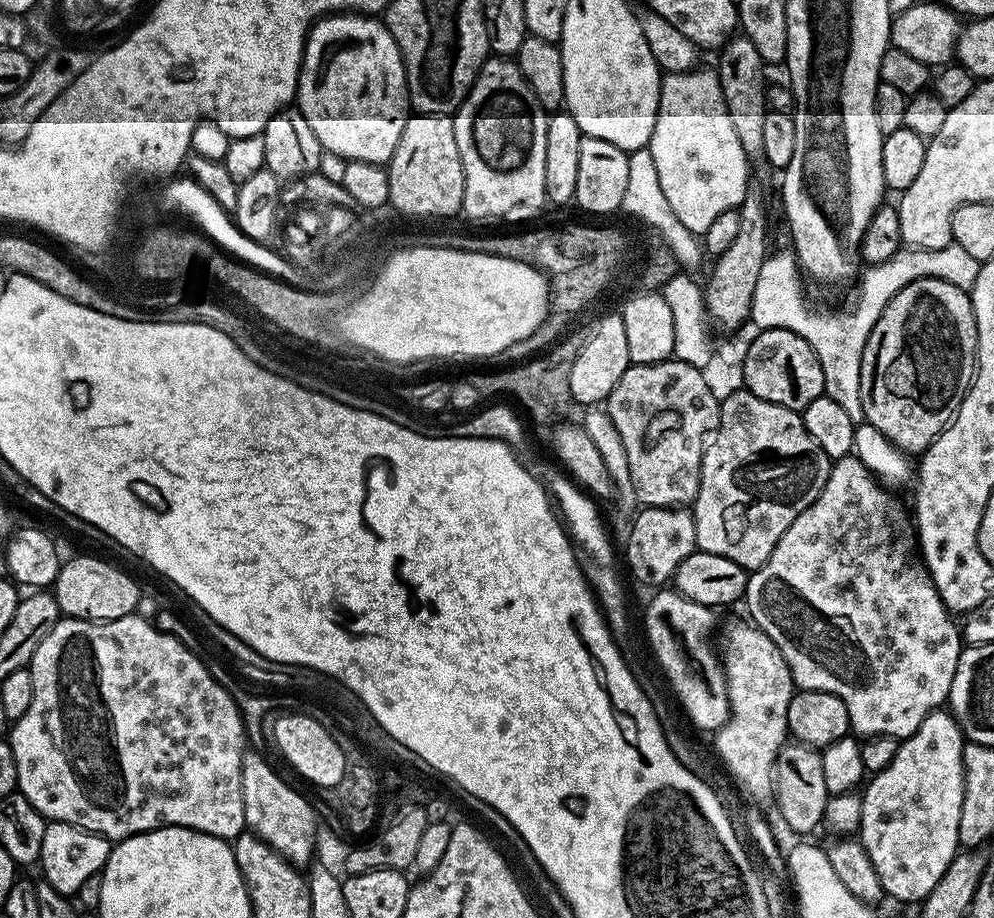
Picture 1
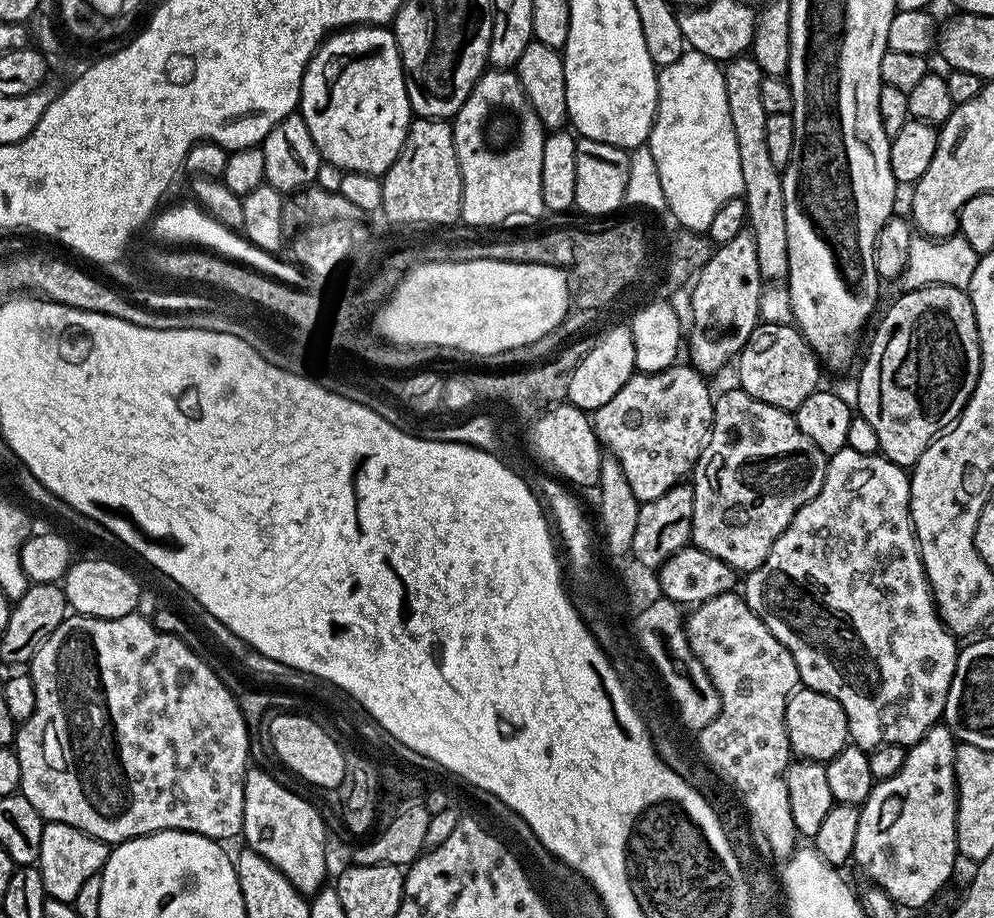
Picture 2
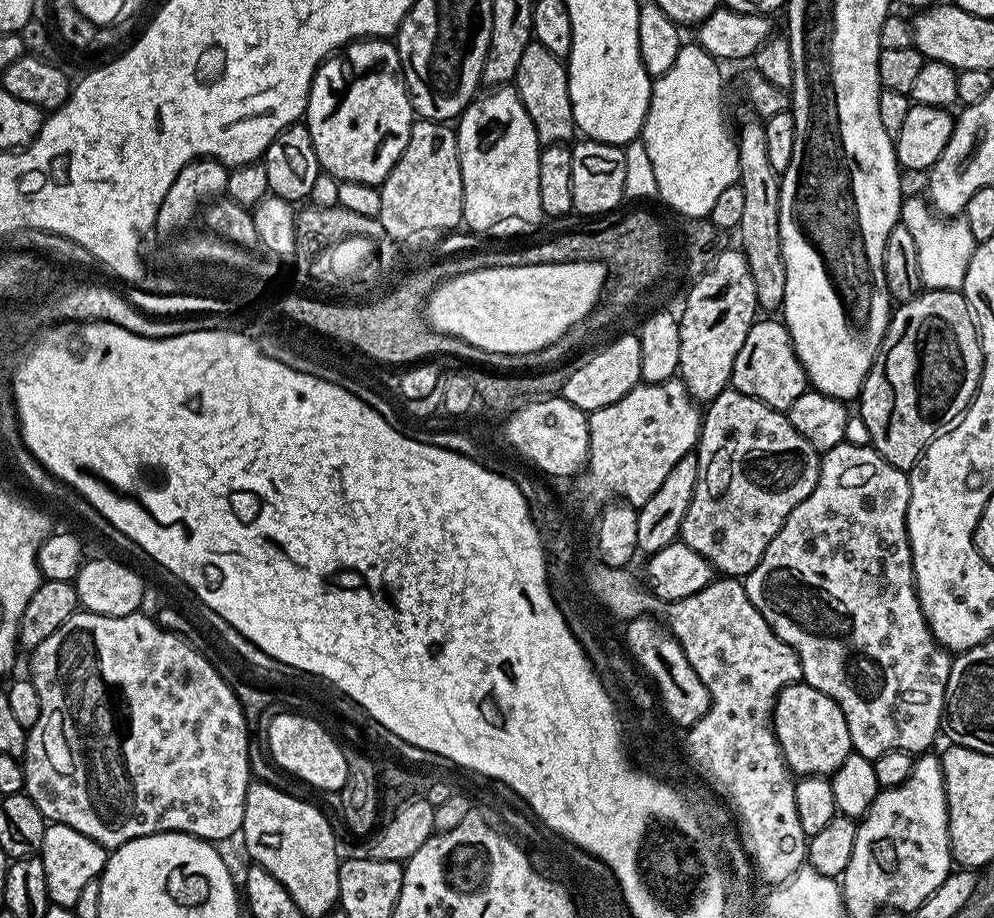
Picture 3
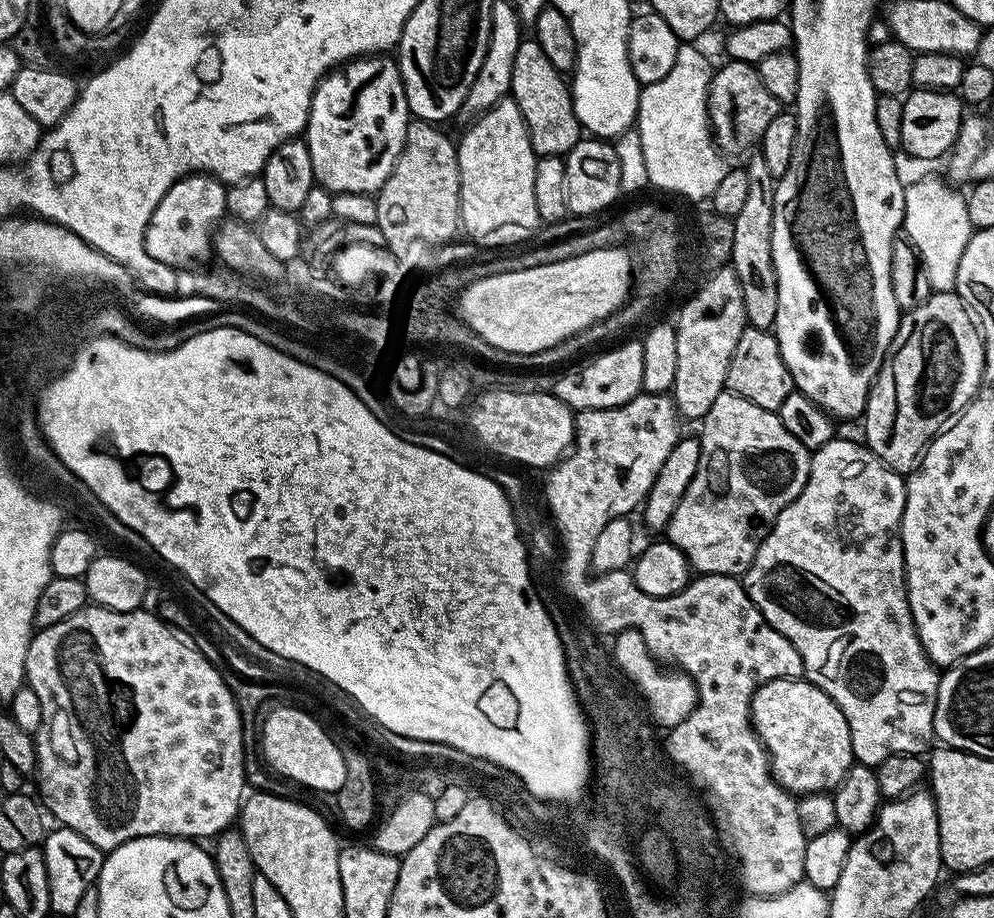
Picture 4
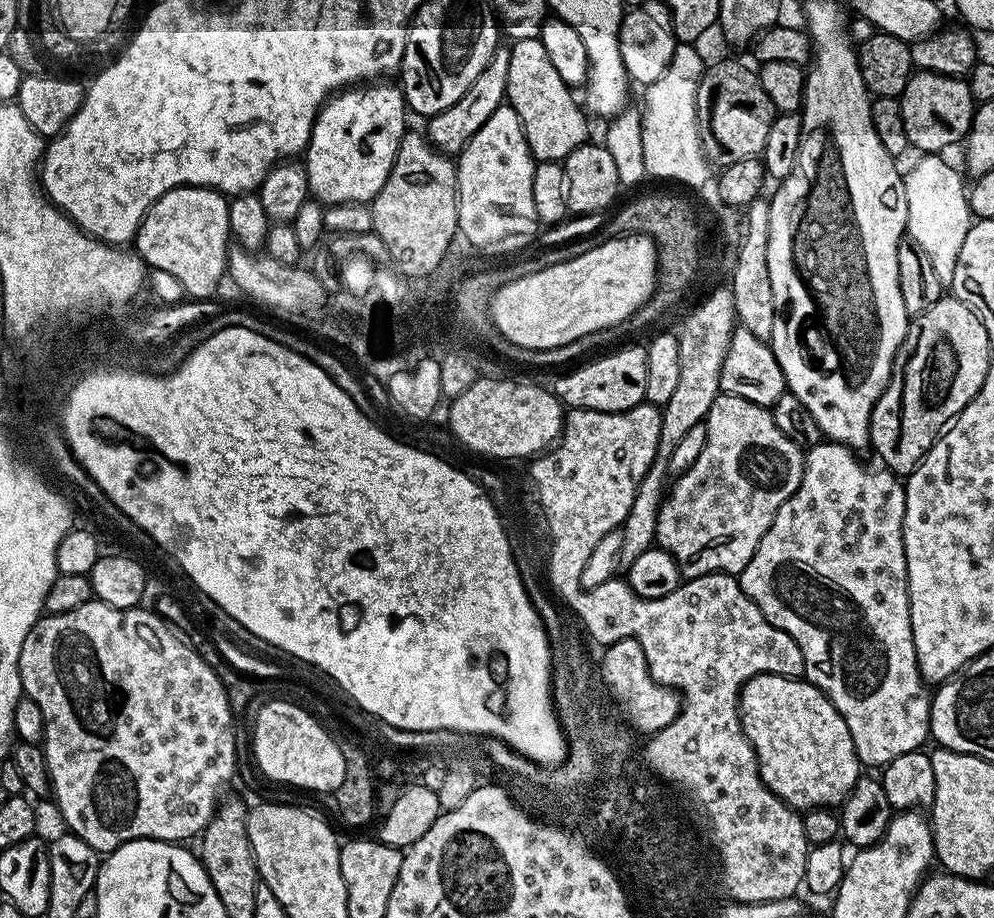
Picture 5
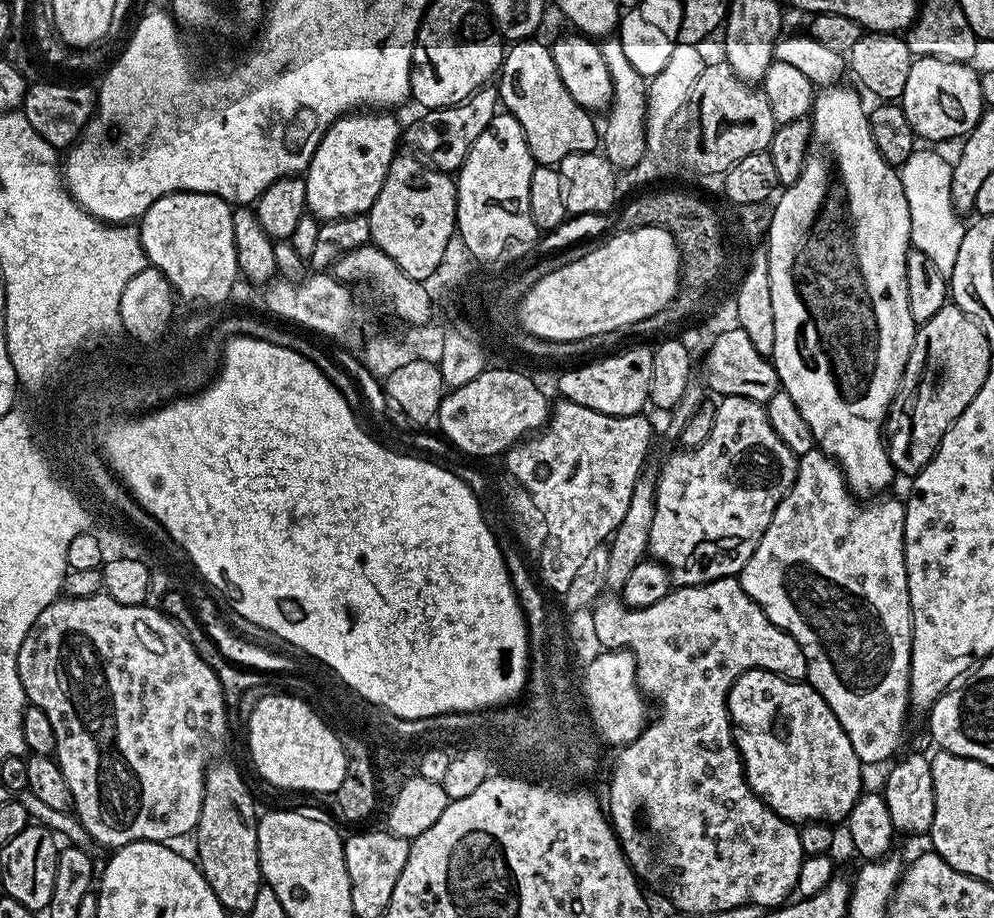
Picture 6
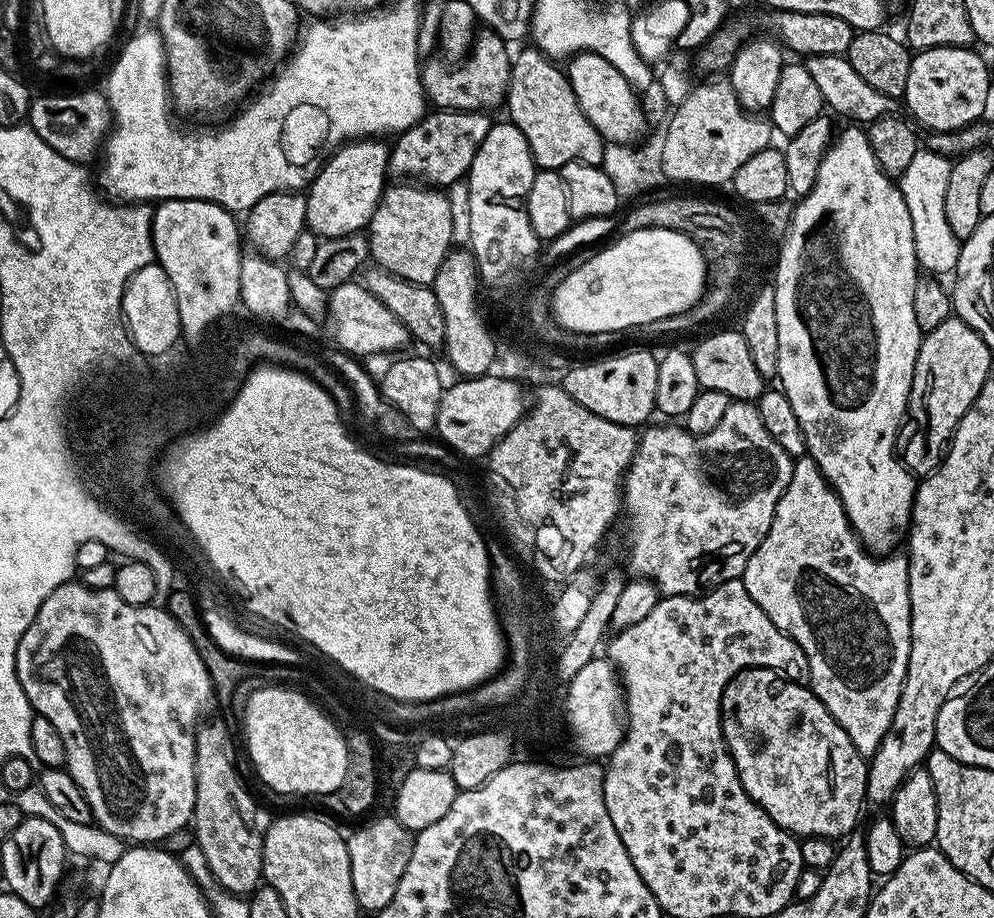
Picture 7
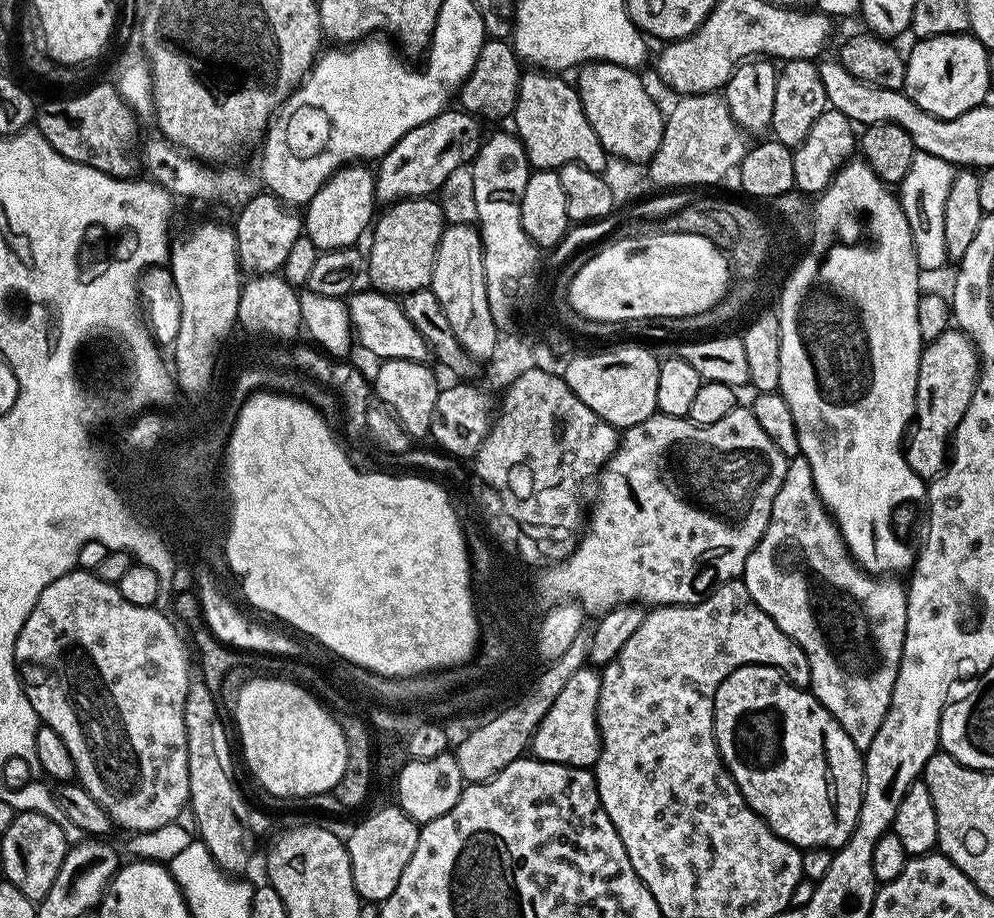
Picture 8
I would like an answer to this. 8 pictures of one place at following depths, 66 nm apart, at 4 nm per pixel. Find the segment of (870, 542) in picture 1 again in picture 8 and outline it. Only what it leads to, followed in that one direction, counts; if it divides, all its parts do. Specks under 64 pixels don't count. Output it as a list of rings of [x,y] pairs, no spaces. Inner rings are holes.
[[[798,455],[791,457],[786,470],[786,478],[782,478],[782,486],[778,486],[778,494],[772,503],[770,522],[762,534],[760,541],[754,546],[754,550],[746,558],[746,566],[742,573],[742,579],[746,590],[750,590],[750,598],[759,608],[785,632],[790,639],[808,656],[810,662],[810,674],[812,683],[810,691],[819,700],[820,705],[828,711],[833,718],[846,730],[850,742],[861,750],[867,750],[870,742],[874,742],[874,734],[878,734],[878,726],[882,726],[882,718],[886,718],[886,710],[890,706],[890,694],[894,694],[894,678],[898,678],[900,659],[902,658],[902,646],[906,638],[906,610],[908,609],[908,594],[903,583],[899,584],[896,578],[877,578],[864,571],[857,564],[856,559],[848,552],[840,528],[831,512],[824,507],[820,501],[820,495],[814,486],[814,474],[810,470],[810,462],[805,456]]]

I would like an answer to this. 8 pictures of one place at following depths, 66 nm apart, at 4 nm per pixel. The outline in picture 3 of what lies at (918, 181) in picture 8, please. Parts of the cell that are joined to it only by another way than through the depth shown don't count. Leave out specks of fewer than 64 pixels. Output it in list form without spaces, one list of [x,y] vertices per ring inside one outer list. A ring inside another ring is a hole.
[[[923,195],[912,196],[900,205],[900,223],[910,230],[914,246],[918,246],[920,282],[925,289],[955,292],[963,289],[966,266],[978,241],[970,234],[970,226],[963,218],[945,218],[930,207]]]

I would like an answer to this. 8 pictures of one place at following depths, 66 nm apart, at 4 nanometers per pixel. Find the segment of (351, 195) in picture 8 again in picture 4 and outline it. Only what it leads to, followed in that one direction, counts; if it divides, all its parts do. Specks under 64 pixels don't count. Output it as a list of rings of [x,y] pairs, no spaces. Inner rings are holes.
[[[391,55],[362,56],[329,72],[312,96],[306,129],[316,184],[333,194],[379,193],[404,148],[409,123],[400,66]]]

